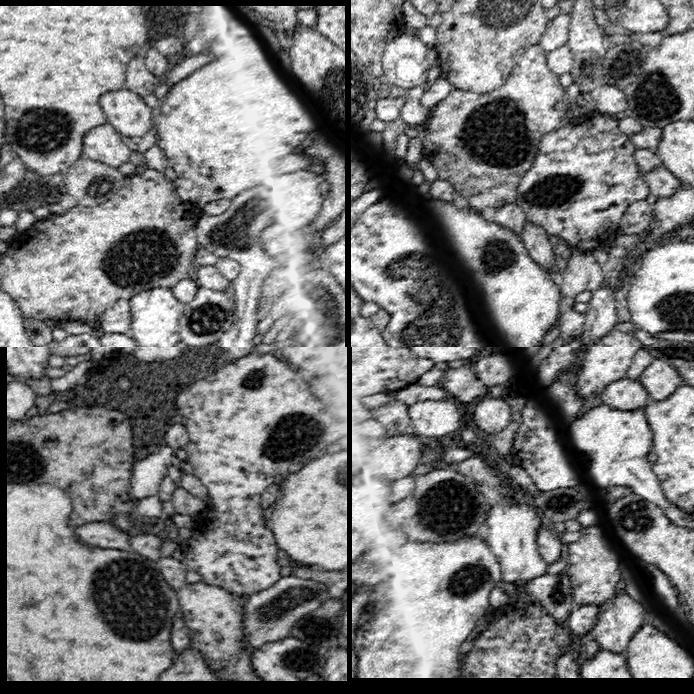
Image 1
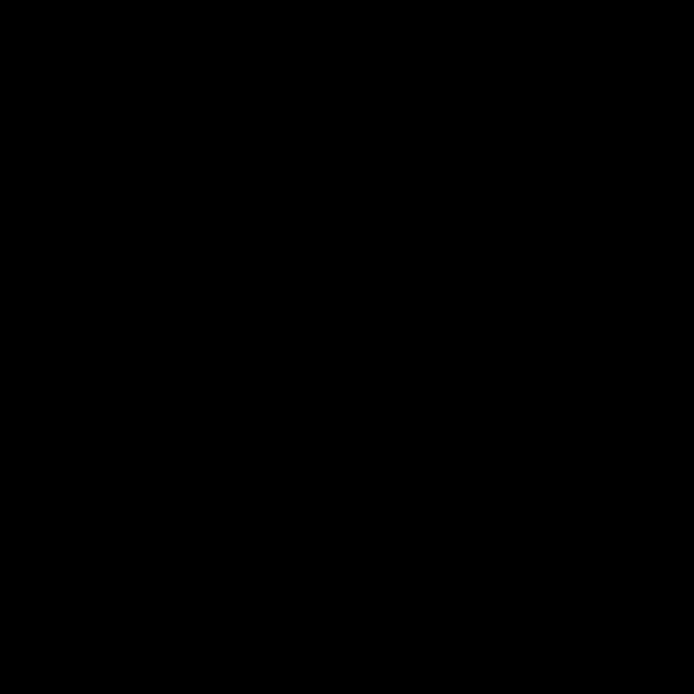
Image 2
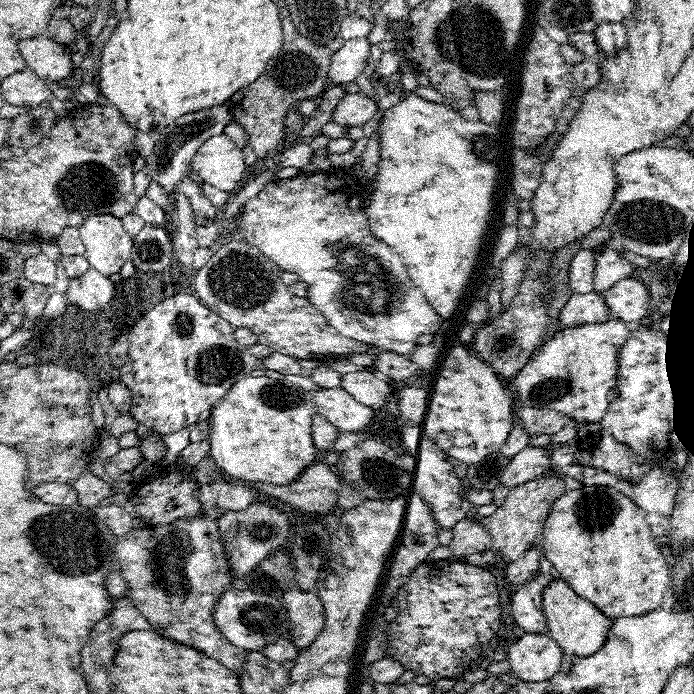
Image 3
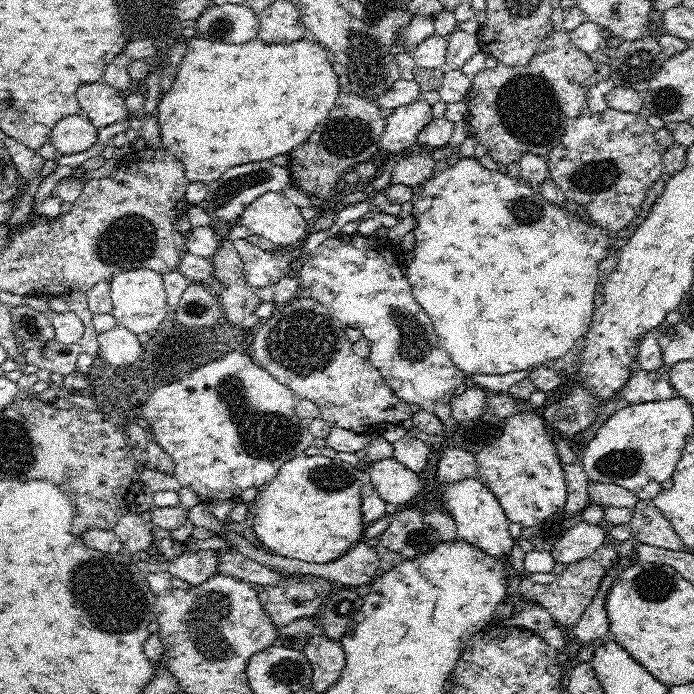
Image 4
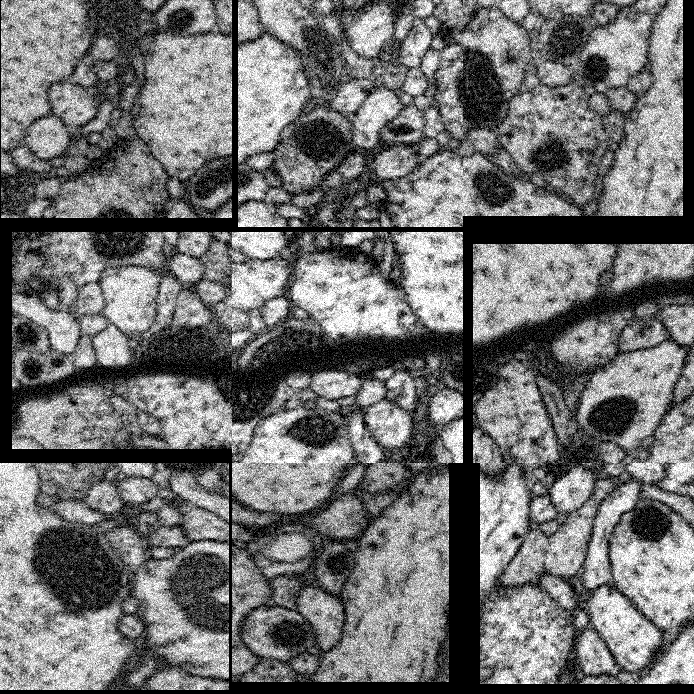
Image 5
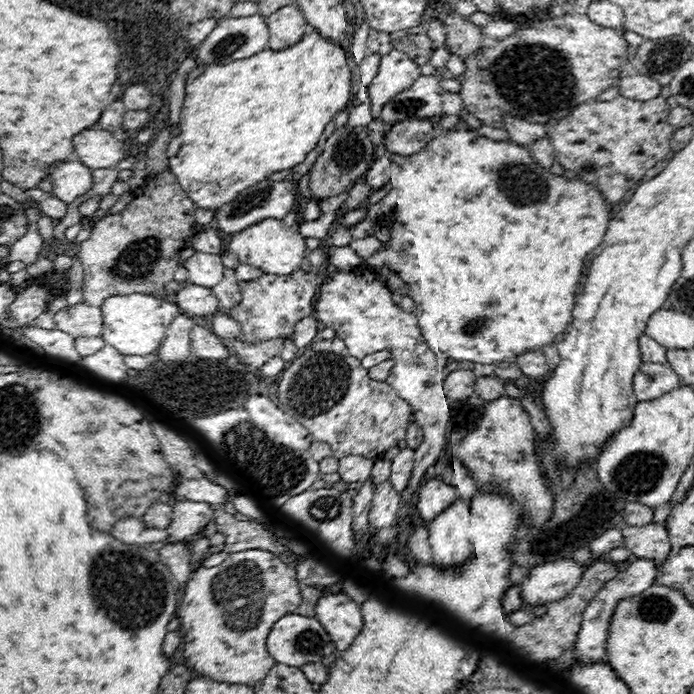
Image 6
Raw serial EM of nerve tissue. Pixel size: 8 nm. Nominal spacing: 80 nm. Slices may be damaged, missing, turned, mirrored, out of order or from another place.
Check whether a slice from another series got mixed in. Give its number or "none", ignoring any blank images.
none

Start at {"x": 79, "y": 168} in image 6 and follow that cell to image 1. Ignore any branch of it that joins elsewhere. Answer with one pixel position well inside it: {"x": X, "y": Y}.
{"x": 104, "y": 145}

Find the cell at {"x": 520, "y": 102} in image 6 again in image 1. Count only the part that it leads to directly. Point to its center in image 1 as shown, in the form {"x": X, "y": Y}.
{"x": 485, "y": 143}

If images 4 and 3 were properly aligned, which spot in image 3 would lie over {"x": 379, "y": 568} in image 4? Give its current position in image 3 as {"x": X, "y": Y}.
{"x": 343, "y": 495}

